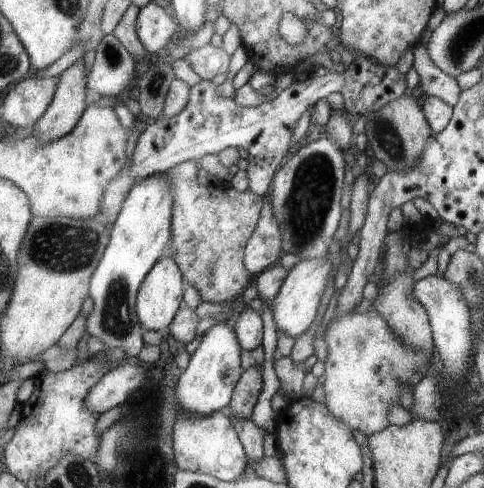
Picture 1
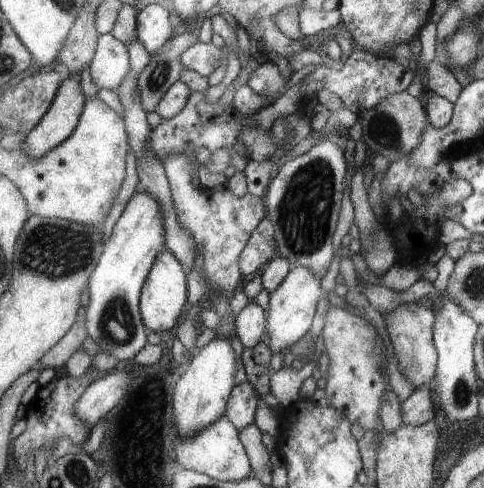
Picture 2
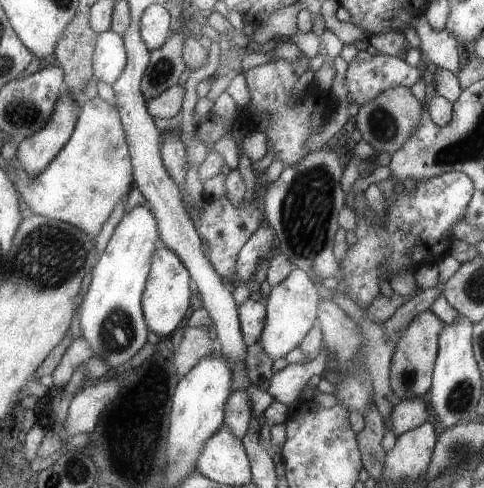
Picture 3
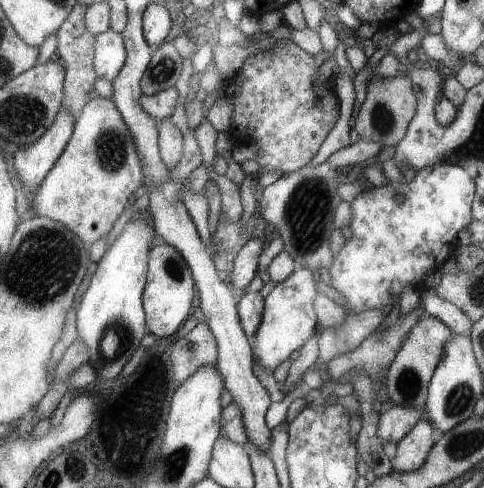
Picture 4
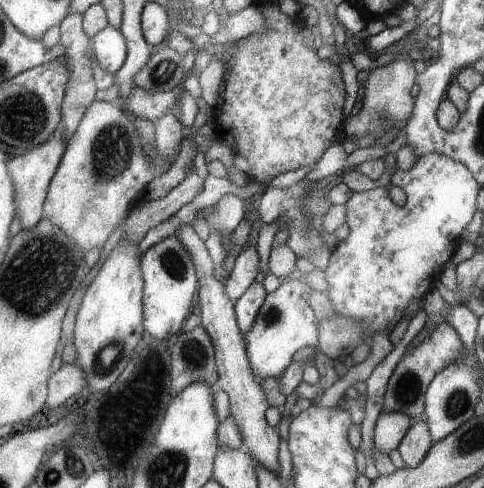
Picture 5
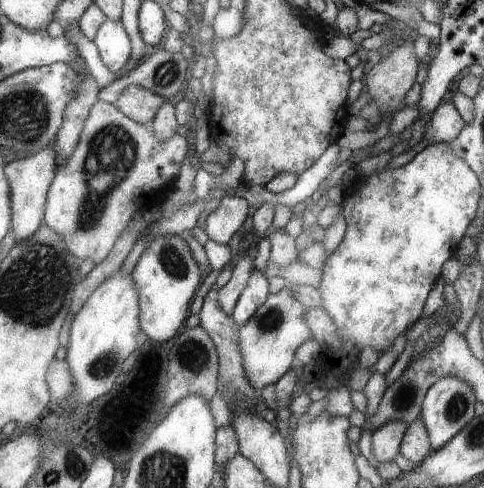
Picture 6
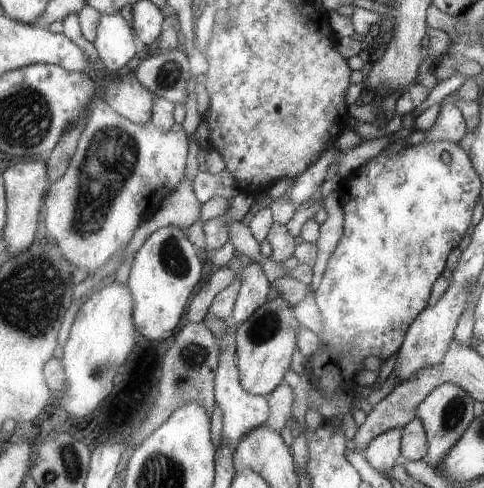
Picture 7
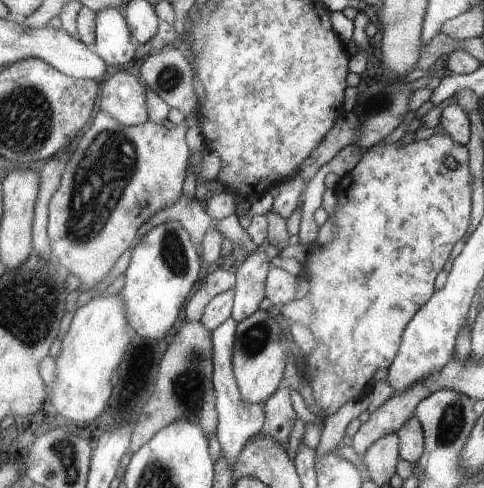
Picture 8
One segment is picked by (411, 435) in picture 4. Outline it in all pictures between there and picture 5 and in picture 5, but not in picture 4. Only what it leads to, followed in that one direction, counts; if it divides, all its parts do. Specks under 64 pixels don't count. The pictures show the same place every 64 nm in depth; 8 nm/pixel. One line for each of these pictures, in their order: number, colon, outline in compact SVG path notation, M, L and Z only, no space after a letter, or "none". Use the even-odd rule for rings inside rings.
5: M419 418L417 422L411 424L411 428L405 432L401 444L397 446L401 458L405 460L407 468L415 468L431 450L431 432L427 422Z

